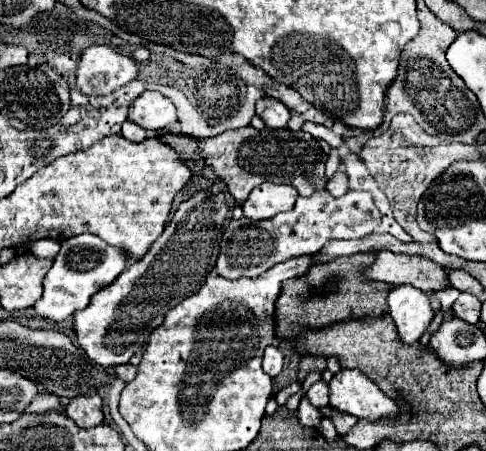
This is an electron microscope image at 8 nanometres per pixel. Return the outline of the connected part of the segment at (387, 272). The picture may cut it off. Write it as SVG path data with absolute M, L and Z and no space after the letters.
M378 252L372 266L362 270L362 276L364 280L378 280L390 286L410 284L426 294L448 288L446 270L424 256Z

